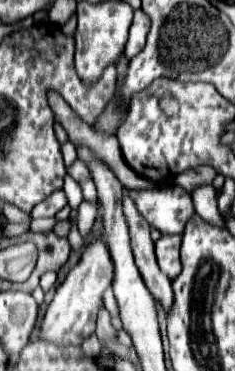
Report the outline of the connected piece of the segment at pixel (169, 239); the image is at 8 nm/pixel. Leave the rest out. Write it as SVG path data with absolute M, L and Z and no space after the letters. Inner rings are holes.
M162 235L156 241L158 265L170 279L180 275L180 269L182 269L178 253L180 253L180 235Z

